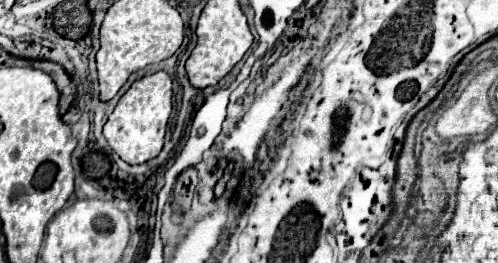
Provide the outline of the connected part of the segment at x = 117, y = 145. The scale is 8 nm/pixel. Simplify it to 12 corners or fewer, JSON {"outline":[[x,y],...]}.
{"outline":[[136,80],[104,124],[128,164],[156,158],[172,112],[172,80]]}

